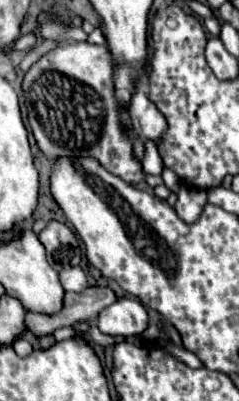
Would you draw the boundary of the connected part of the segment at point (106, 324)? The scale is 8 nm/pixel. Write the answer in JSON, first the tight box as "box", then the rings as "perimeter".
{"box":[97,299,147,335],"perimeter":[[[117,299],[97,317],[97,327],[105,335],[139,335],[147,327],[147,311],[137,299]]]}

